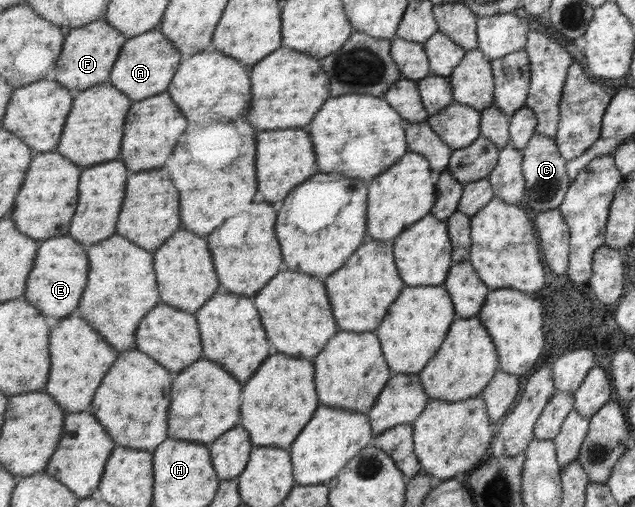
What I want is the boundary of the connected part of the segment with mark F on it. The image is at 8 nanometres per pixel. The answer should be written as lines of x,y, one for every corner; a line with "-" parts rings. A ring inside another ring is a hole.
106,18
66,32
61,56
54,64
55,80
72,92
79,93
102,83
109,83
111,72
127,38

